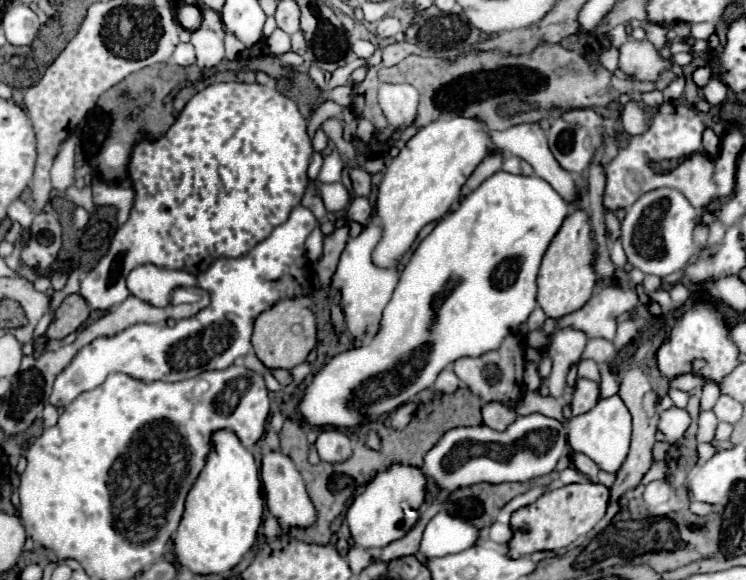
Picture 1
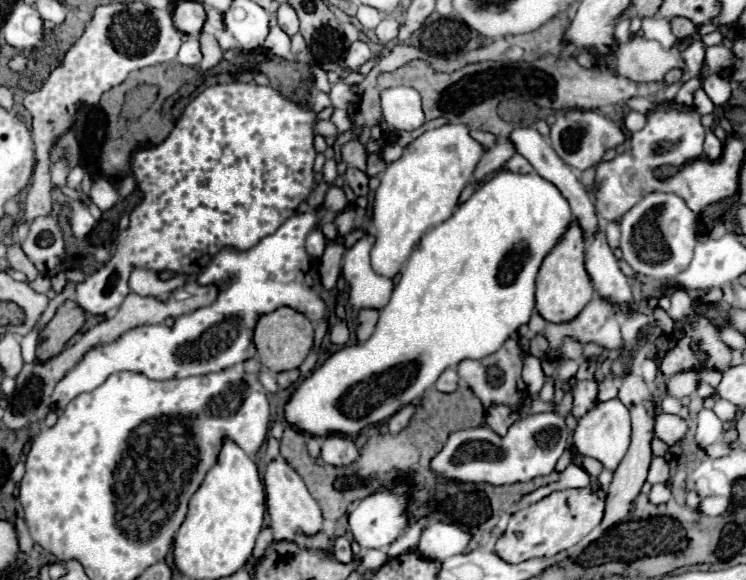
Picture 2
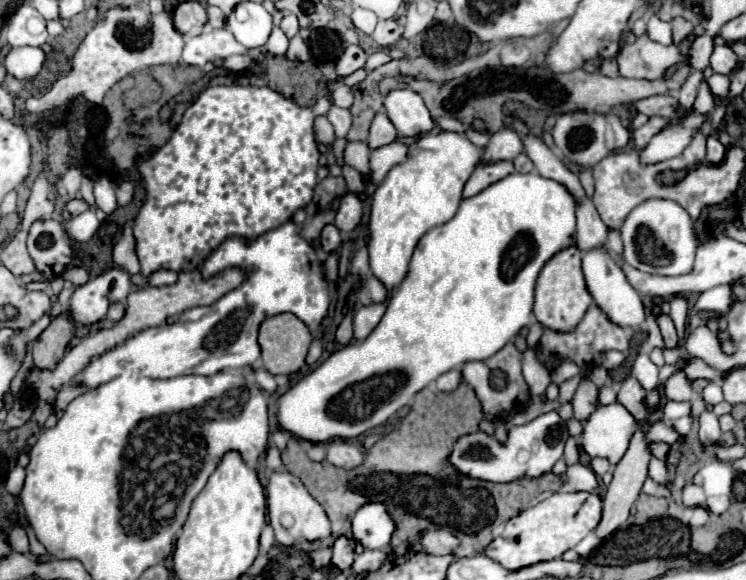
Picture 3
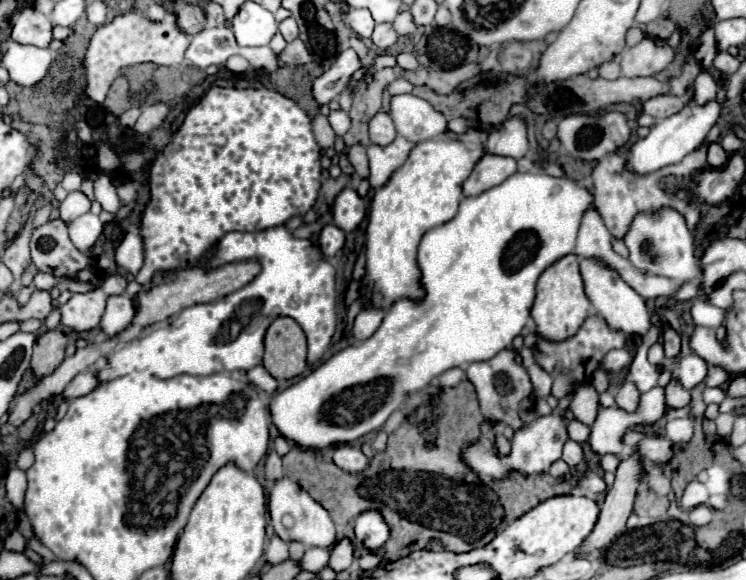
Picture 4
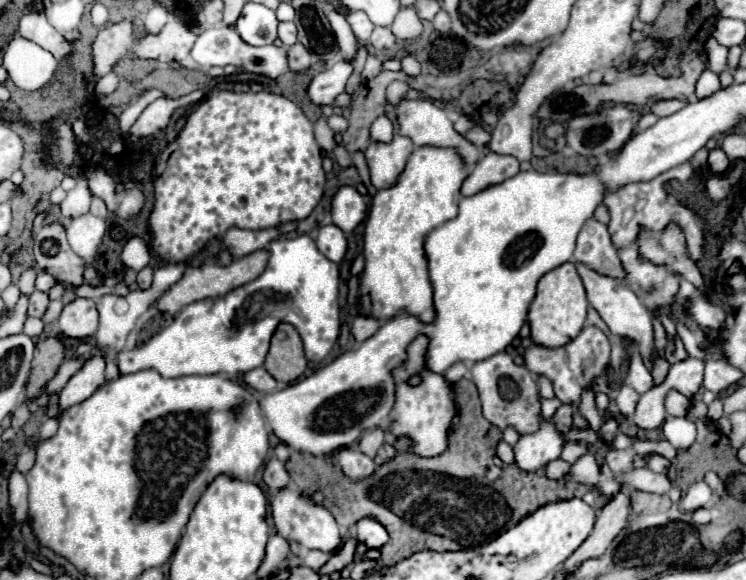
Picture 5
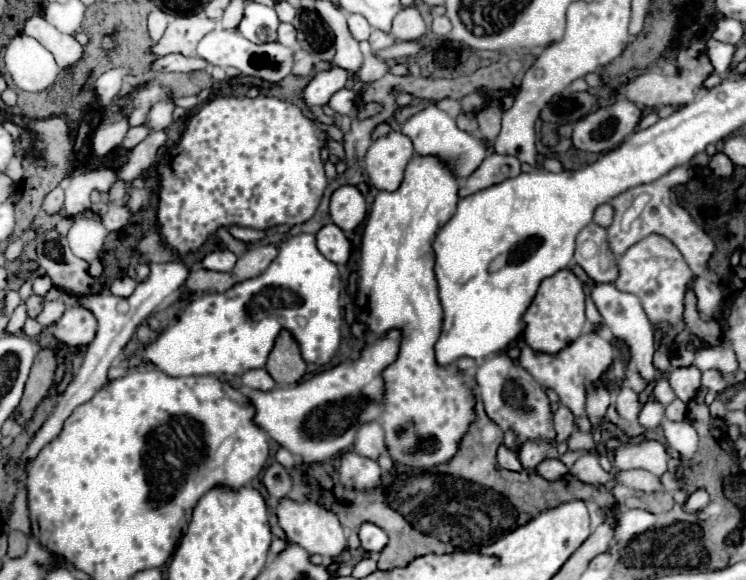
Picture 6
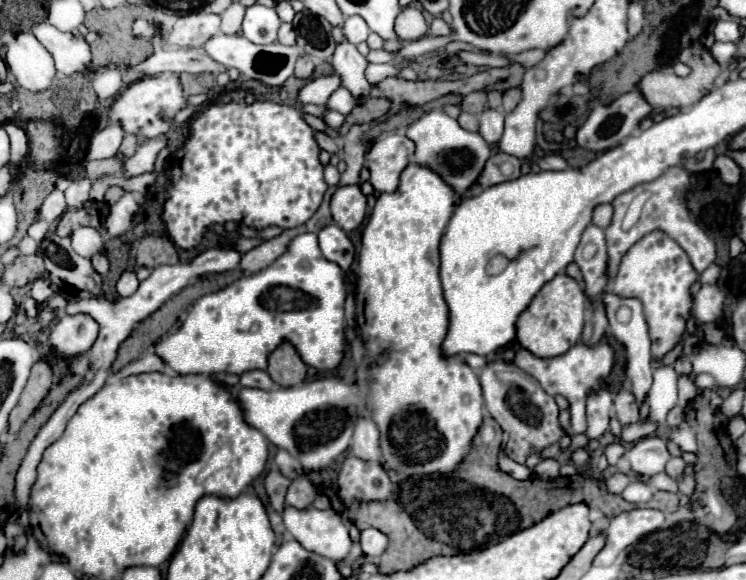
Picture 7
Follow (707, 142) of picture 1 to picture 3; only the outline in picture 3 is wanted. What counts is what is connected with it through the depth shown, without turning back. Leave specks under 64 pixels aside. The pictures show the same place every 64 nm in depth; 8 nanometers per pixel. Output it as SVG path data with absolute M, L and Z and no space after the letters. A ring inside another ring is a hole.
M714 134L708 136L708 156L706 156L706 160L710 164L720 164L724 160L724 154L726 154L726 148L718 142L718 138Z

